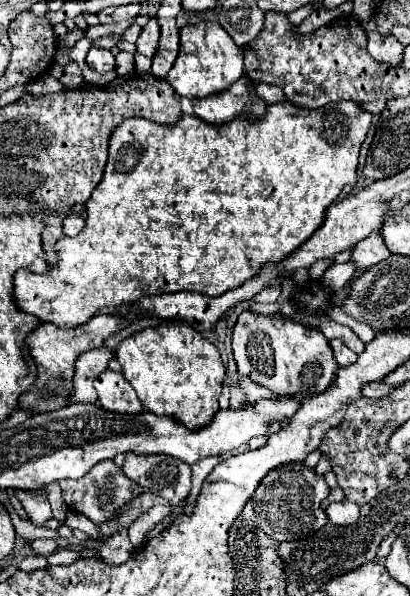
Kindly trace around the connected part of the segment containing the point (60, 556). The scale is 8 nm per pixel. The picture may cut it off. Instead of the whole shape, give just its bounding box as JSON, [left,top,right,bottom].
[47,550,79,565]

